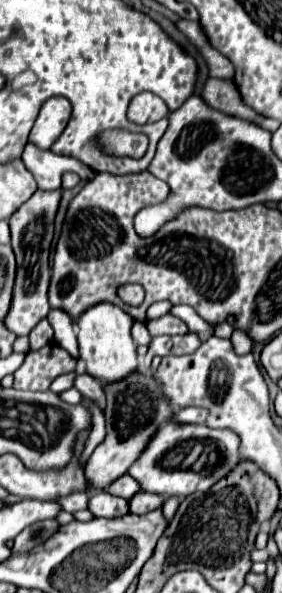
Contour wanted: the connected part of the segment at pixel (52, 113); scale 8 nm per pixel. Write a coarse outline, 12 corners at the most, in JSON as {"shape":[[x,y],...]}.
{"shape":[[46,99],[30,131],[40,149],[60,137],[70,119],[70,101]]}

